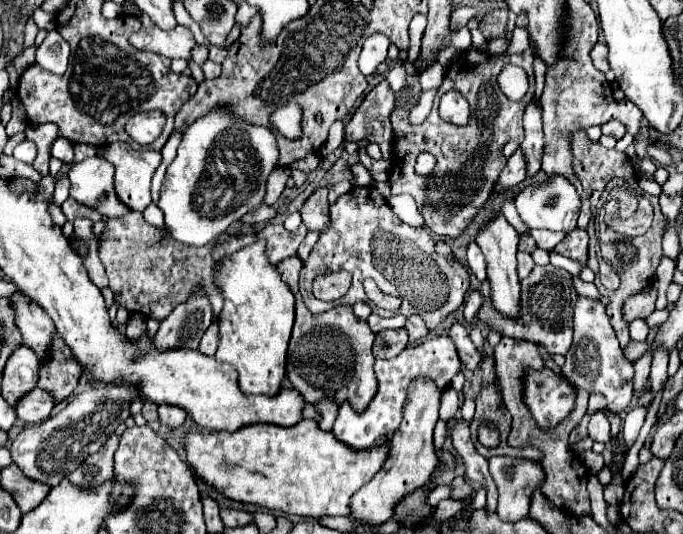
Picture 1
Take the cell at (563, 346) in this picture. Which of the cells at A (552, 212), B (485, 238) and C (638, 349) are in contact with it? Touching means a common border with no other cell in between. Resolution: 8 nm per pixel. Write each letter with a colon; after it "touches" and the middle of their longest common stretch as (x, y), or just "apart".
A: apart
B: touches (498, 313)
C: apart

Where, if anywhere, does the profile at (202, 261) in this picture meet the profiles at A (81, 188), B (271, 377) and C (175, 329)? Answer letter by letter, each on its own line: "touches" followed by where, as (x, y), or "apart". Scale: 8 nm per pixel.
A: touches (117, 216)
B: touches (218, 262)
C: touches (187, 301)

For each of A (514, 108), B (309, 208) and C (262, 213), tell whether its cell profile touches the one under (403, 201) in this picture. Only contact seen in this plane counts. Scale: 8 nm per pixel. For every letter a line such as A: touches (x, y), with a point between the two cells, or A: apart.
A: touches (415, 203)
B: apart
C: apart

